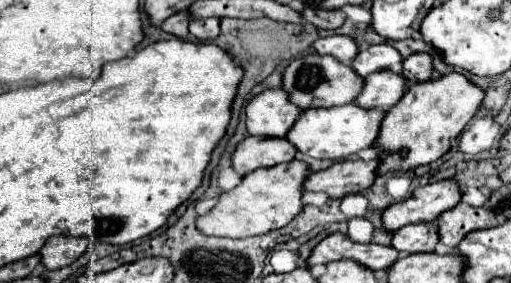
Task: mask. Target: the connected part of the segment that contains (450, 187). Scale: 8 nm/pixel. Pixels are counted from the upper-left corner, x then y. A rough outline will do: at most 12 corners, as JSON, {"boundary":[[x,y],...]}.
{"boundary":[[454,178],[420,186],[384,210],[384,226],[434,222],[462,190]]}

